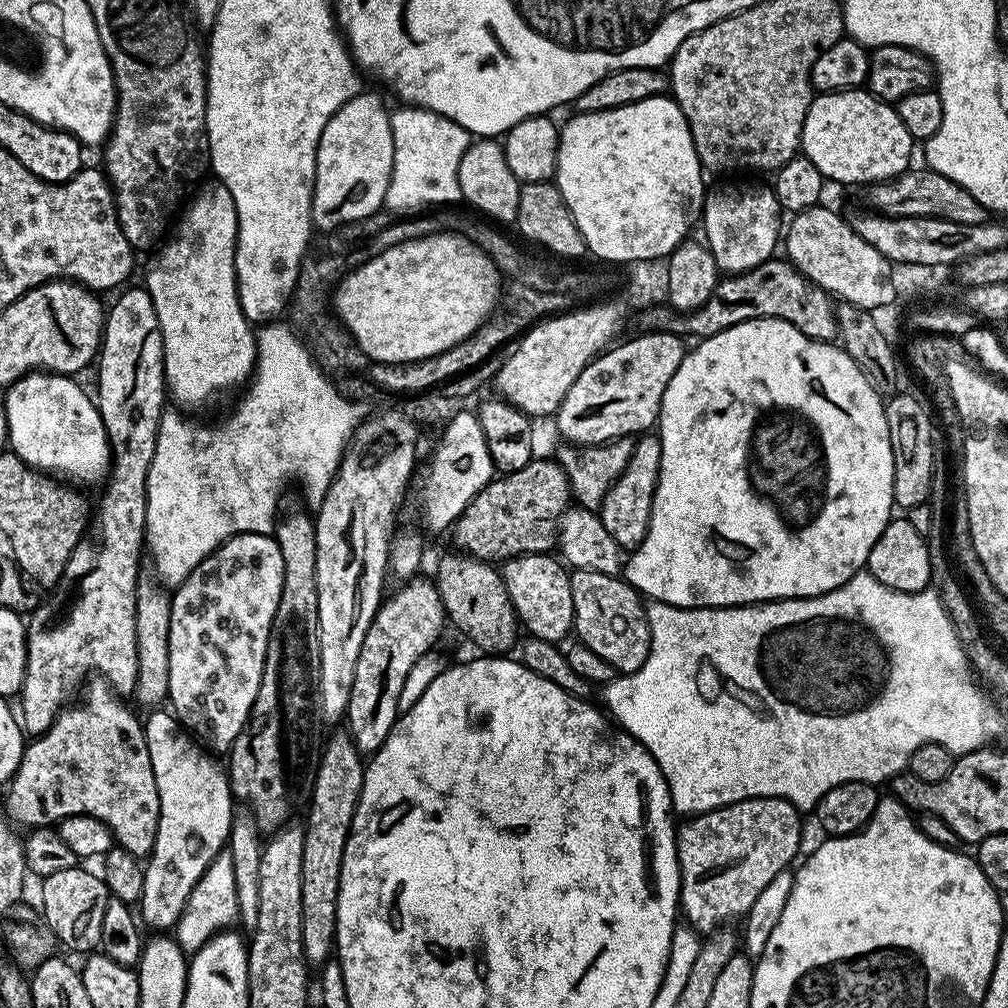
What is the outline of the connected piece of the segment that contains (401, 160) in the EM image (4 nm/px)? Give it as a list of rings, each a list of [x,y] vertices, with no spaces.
[[[400,106],[400,109],[391,113],[392,117],[392,133],[394,134],[394,166],[392,167],[392,177],[390,178],[390,186],[386,190],[385,205],[390,209],[393,208],[396,214],[408,214],[413,210],[424,210],[427,204],[448,204],[444,206],[452,206],[455,200],[461,199],[460,187],[458,186],[458,166],[462,162],[462,154],[466,154],[470,143],[470,134],[462,126],[458,126],[458,122],[454,122],[450,118],[446,118],[442,114],[430,111],[429,108],[417,108],[415,106]]]

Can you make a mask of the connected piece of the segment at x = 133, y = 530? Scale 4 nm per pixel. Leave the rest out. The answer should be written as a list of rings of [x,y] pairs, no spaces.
[[[125,287],[119,293],[121,296],[113,302],[112,308],[110,304],[110,307],[107,309],[104,317],[104,339],[98,353],[98,365],[100,364],[100,400],[98,396],[98,407],[100,409],[100,417],[104,423],[104,429],[108,435],[108,447],[112,450],[112,459],[110,461],[110,475],[103,485],[103,487],[105,486],[104,493],[100,496],[100,509],[97,510],[96,514],[94,512],[94,522],[96,518],[96,539],[90,541],[89,544],[81,542],[77,545],[73,553],[70,554],[68,565],[61,576],[61,580],[56,584],[54,591],[51,593],[53,596],[32,617],[27,617],[26,620],[28,661],[26,662],[26,670],[24,671],[24,685],[22,685],[18,693],[18,701],[20,700],[20,708],[18,704],[18,716],[22,721],[23,731],[32,738],[43,734],[56,721],[57,711],[61,707],[60,700],[66,699],[67,696],[73,695],[72,697],[75,697],[78,689],[85,683],[86,678],[91,677],[93,674],[99,674],[103,679],[107,680],[112,686],[112,691],[121,697],[131,697],[136,691],[136,679],[138,678],[138,658],[136,657],[136,586],[142,579],[142,573],[140,573],[140,555],[145,555],[146,552],[146,533],[144,527],[148,521],[146,518],[148,471],[150,470],[150,462],[154,458],[160,417],[166,411],[166,405],[164,405],[164,396],[166,400],[166,381],[164,379],[164,343],[162,342],[162,330],[158,326],[158,314],[154,310],[154,302],[150,298],[147,287],[127,288]]]

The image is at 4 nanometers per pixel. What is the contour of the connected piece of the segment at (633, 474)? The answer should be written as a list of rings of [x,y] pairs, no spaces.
[[[644,434],[636,440],[636,449],[620,477],[612,483],[598,515],[610,538],[618,542],[622,550],[637,548],[646,538],[650,526],[650,510],[654,502],[654,490],[658,486],[658,470],[662,466],[662,446],[656,434]]]

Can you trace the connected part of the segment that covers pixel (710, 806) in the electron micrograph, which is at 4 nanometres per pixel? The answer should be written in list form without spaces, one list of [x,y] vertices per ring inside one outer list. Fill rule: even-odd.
[[[861,570],[841,588],[821,596],[770,600],[734,608],[679,608],[661,600],[653,600],[647,605],[646,611],[652,639],[646,662],[638,672],[617,675],[609,684],[603,685],[602,692],[611,719],[623,731],[642,742],[642,746],[646,746],[646,750],[658,762],[672,795],[672,807],[679,815],[681,812],[681,817],[691,818],[739,800],[752,800],[755,796],[773,796],[779,800],[788,800],[798,810],[812,810],[826,794],[826,790],[842,782],[861,780],[880,786],[883,780],[891,781],[907,769],[918,746],[937,744],[953,754],[963,754],[985,747],[1000,732],[1000,712],[988,701],[989,693],[978,683],[964,647],[960,645],[952,619],[940,601],[940,593],[935,590],[914,594],[895,592],[882,586],[882,582],[869,576],[867,571]]]

